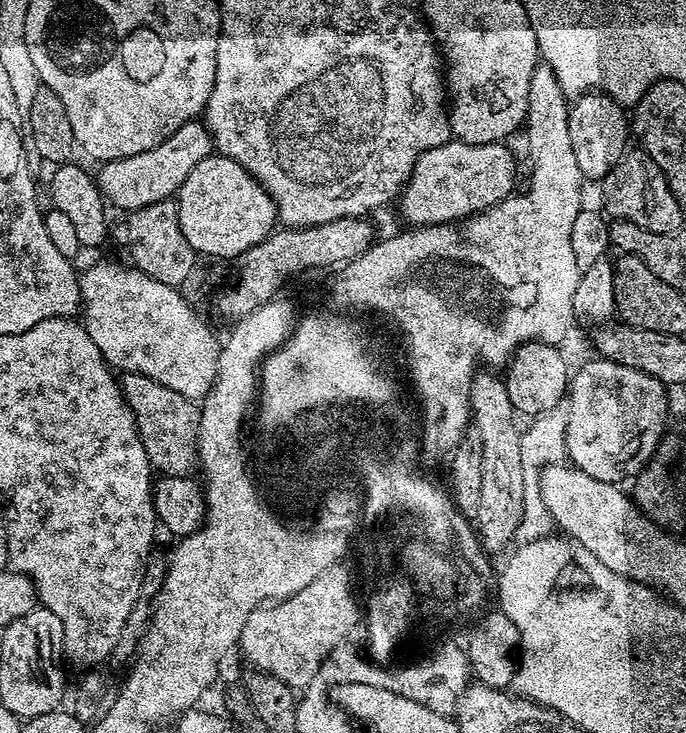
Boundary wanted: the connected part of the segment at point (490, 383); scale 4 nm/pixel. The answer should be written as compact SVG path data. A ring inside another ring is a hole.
M480 370L472 379L471 411L474 424L481 428L483 453L481 493L477 498L474 527L479 533L480 542L488 554L500 552L508 543L516 540L516 531L524 509L525 458L520 449L521 429L516 429L512 419L518 416L510 402L503 379L495 371Z

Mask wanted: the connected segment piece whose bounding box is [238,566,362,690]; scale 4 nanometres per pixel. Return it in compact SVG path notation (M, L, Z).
M329 566L310 586L298 590L298 594L287 596L285 600L277 600L267 606L257 608L254 614L246 620L246 626L240 635L239 651L244 651L251 667L258 672L265 672L293 690L307 689L320 674L320 668L325 660L341 647L340 643L352 632L352 627L362 620L362 608L356 605L356 596L352 593L352 580L344 568Z

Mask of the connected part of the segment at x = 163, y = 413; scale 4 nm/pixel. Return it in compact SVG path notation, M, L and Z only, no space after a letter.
M129 372L123 377L122 391L124 401L136 419L142 442L146 446L148 461L152 463L157 473L166 476L187 476L195 473L198 468L198 412L191 403L185 402L178 394L178 390L170 390L162 386L162 382L154 382L154 378L146 378L146 374Z

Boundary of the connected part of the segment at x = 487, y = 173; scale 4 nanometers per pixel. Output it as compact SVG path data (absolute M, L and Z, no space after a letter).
M453 138L423 152L398 197L400 212L409 220L407 223L423 226L467 220L513 195L518 173L508 146L504 142L467 144Z

